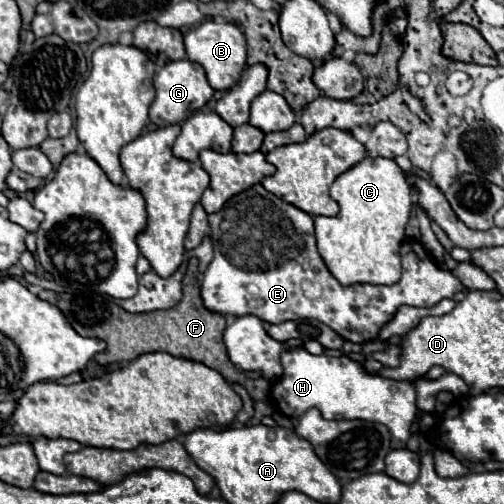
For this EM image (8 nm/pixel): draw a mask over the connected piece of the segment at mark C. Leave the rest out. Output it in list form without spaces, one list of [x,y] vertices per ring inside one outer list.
[[[363,158],[355,166],[351,166],[347,172],[343,172],[333,184],[331,184],[331,198],[339,204],[337,216],[317,216],[315,218],[315,238],[321,258],[325,260],[329,272],[343,284],[395,284],[401,278],[401,258],[399,248],[405,238],[405,226],[411,216],[411,188],[407,184],[405,172],[397,166],[395,160],[389,158]]]

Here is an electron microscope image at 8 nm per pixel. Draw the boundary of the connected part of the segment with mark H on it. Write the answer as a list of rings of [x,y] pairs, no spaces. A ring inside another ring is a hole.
[[[291,348],[281,352],[279,356],[281,366],[283,366],[283,376],[277,380],[271,388],[271,396],[277,402],[277,408],[289,416],[289,418],[299,418],[307,408],[319,408],[323,418],[327,420],[367,420],[367,422],[381,422],[389,428],[391,432],[391,448],[405,448],[407,438],[409,438],[409,428],[417,416],[417,406],[415,406],[415,388],[411,382],[393,382],[389,378],[383,378],[379,374],[369,374],[365,370],[363,360],[351,360],[349,356],[333,358],[327,354],[313,356],[305,348]]]

